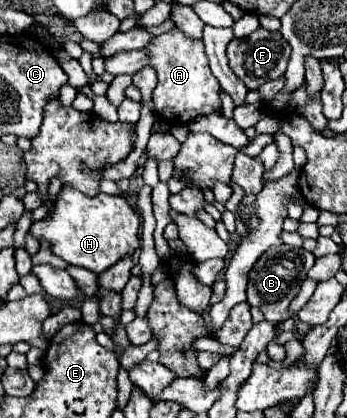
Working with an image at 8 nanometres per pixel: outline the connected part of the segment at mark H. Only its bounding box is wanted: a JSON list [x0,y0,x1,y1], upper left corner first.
[29,184,141,274]

